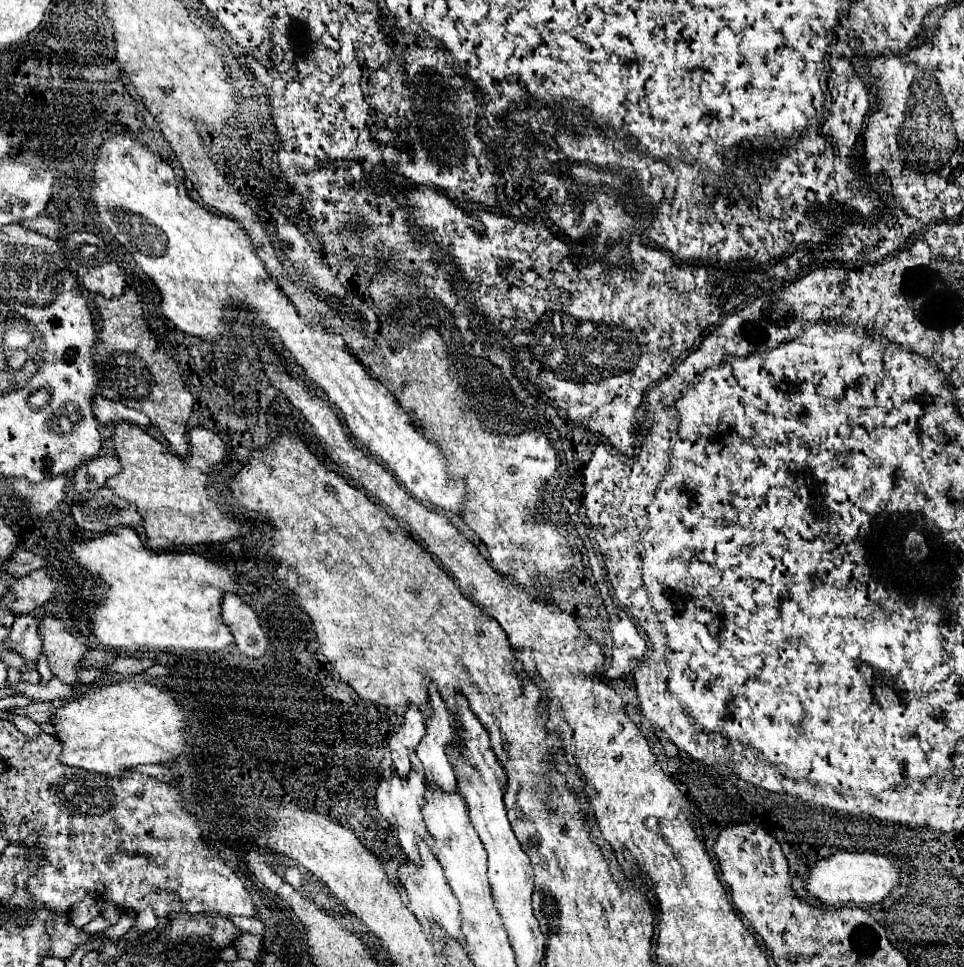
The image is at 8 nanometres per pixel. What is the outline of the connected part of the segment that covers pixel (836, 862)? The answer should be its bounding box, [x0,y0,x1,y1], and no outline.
[806,852,902,906]

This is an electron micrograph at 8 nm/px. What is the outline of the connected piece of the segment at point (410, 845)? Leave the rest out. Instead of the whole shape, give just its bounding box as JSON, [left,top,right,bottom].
[376,760,432,862]

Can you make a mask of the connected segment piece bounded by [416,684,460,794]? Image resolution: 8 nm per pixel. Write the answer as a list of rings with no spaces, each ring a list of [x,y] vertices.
[[[430,684],[428,696],[430,696],[434,714],[426,718],[428,734],[418,744],[416,756],[420,758],[420,762],[426,768],[426,782],[430,788],[436,788],[440,792],[460,794],[458,778],[456,778],[452,760],[448,756],[448,748],[456,740],[456,730],[452,728],[452,716],[432,684]]]

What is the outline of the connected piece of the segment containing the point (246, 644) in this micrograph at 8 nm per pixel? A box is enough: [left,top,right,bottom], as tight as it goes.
[222,594,268,658]

